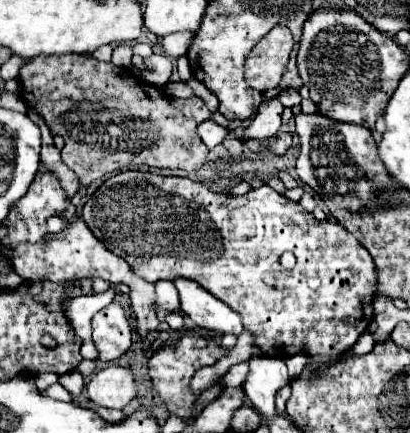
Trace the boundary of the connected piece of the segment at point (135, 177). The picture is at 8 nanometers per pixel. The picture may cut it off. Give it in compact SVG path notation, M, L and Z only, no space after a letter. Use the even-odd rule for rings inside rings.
M122 171L96 189L86 201L82 217L98 241L126 259L138 277L150 283L186 277L224 301L242 317L244 329L256 335L256 347L266 355L286 359L306 345L310 367L326 369L358 341L372 321L376 265L370 253L358 245L358 239L342 225L318 221L312 213L304 211L300 203L286 199L268 185L228 199L188 177ZM284 251L294 253L294 269L280 265Z

